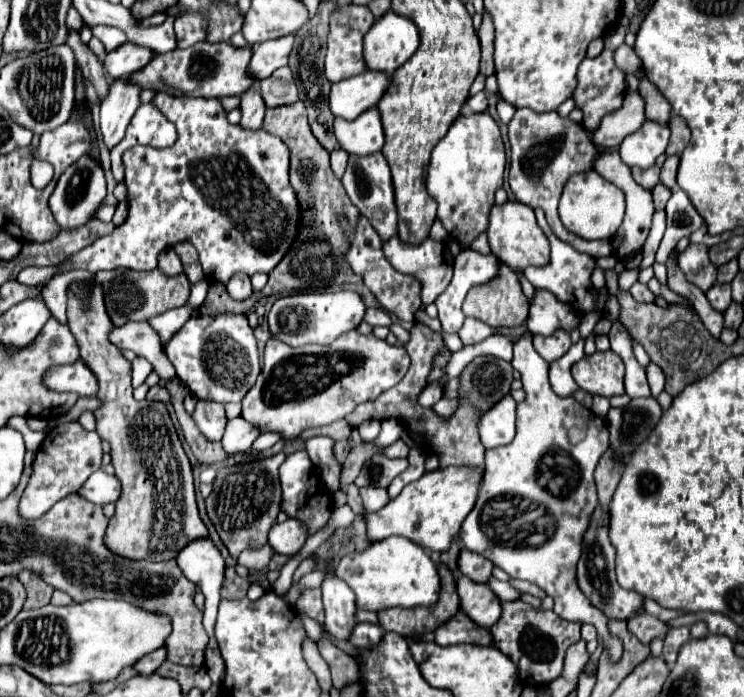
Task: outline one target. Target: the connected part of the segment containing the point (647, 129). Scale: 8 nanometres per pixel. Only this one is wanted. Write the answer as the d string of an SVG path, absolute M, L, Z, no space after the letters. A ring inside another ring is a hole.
M645 120L643 126L629 134L621 146L619 154L621 160L627 166L639 166L639 168L649 168L655 164L657 156L665 152L669 140L669 126L653 120Z

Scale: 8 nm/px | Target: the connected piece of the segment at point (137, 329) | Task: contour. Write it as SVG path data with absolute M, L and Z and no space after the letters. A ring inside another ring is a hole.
M127 322L123 326L115 326L109 340L117 348L133 350L137 356L151 354L153 362L159 358L159 336L155 336L155 330L151 330L147 322Z

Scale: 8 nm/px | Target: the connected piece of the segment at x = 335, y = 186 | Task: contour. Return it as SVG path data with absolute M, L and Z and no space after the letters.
M297 100L289 106L269 108L265 112L263 130L277 134L291 148L291 186L295 192L299 192L299 202L303 204L307 220L301 222L299 236L287 256L269 274L269 282L259 292L259 300L279 292L333 292L361 282L359 276L347 268L347 260L343 260L343 248L347 248L347 240L343 240L343 232L339 232L339 222L335 220L337 212L345 212L351 224L355 224L359 210L351 204L347 192L343 192L341 180L331 172L329 152L313 136L303 102Z

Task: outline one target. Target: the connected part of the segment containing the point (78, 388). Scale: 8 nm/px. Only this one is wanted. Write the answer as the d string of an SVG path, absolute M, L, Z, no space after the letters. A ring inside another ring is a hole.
M81 360L65 366L51 366L43 382L49 390L55 392L75 392L79 396L97 394L97 380Z

